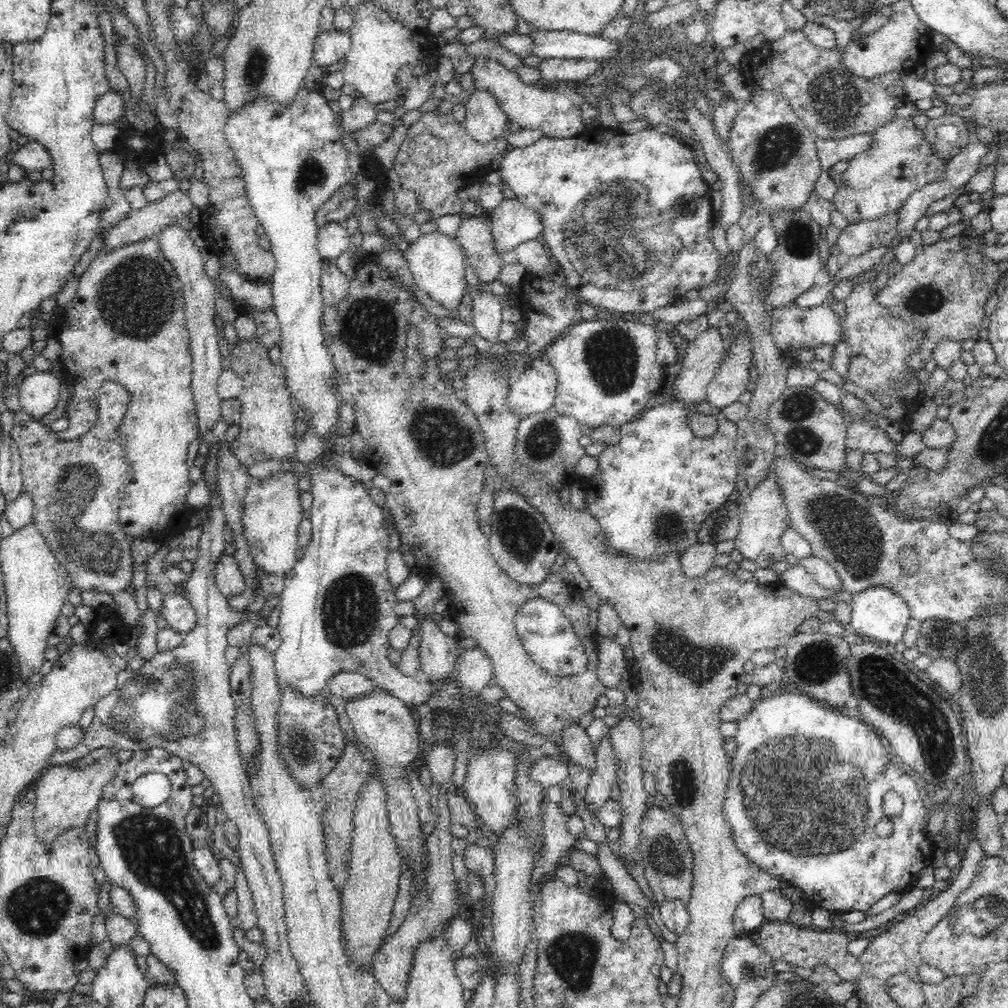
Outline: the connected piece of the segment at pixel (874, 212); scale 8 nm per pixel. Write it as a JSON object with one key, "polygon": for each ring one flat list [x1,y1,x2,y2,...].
{"polygon":[[894,117,876,132,864,151,848,161,841,175,841,184,832,200,848,225,878,220,888,212,898,210,916,190,944,178,946,159,940,159,924,132,916,128,912,118]]}

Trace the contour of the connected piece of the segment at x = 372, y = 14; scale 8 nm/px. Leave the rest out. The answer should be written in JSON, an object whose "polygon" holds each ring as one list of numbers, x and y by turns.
{"polygon":[[372,1,356,5,351,29,351,48,346,54,343,78,372,104,382,104,404,95,404,87,396,83,396,76,402,66,413,66,415,72,426,74,434,71,439,63,437,39,427,30,412,31,394,20,384,9]]}

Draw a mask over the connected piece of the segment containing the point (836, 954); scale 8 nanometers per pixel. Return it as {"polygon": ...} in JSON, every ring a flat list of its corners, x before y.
{"polygon":[[770,921,764,923,754,933,758,937,760,948,769,954,771,960,782,960,788,964,816,968,820,964,826,965,840,975,842,983,846,980,858,980,862,974,862,965,857,957,848,953,848,942,850,934,839,932,839,930,812,930,805,926,797,926,787,921]]}

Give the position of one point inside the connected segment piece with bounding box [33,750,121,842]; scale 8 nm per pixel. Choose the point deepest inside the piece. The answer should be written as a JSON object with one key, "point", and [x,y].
{"point":[65,796]}

